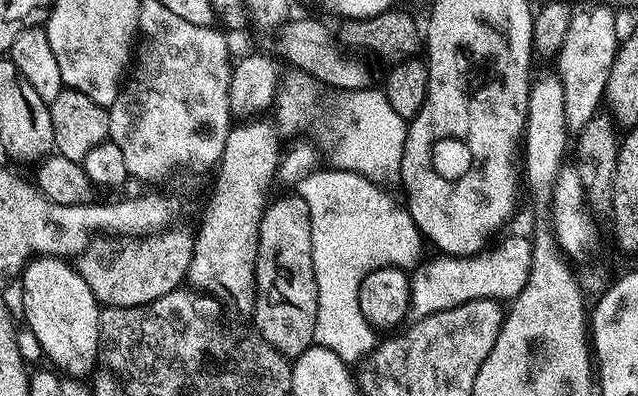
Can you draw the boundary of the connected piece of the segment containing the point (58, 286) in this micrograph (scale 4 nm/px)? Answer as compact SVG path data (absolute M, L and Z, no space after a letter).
M34 257L25 264L25 269L19 276L20 283L21 311L25 314L23 323L31 329L31 333L35 333L42 356L46 360L50 359L54 363L50 364L66 376L92 376L97 365L97 352L101 349L101 307L91 293L87 281L83 281L83 277L77 272L76 266L61 257Z

